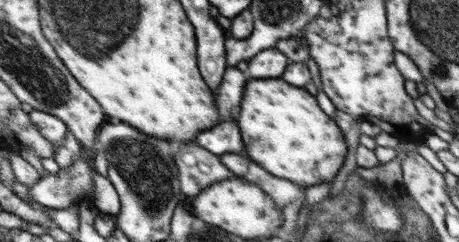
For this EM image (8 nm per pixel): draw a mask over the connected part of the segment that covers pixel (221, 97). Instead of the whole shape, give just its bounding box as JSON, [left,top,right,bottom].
[217,67,247,121]

